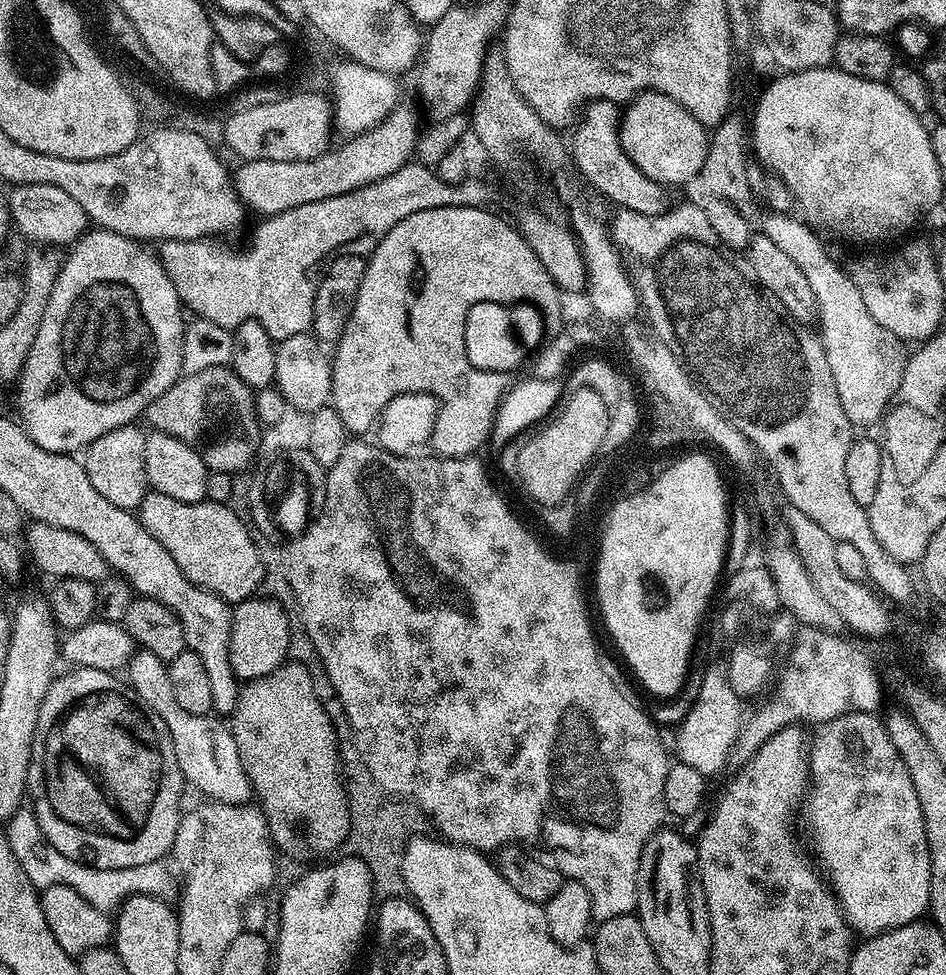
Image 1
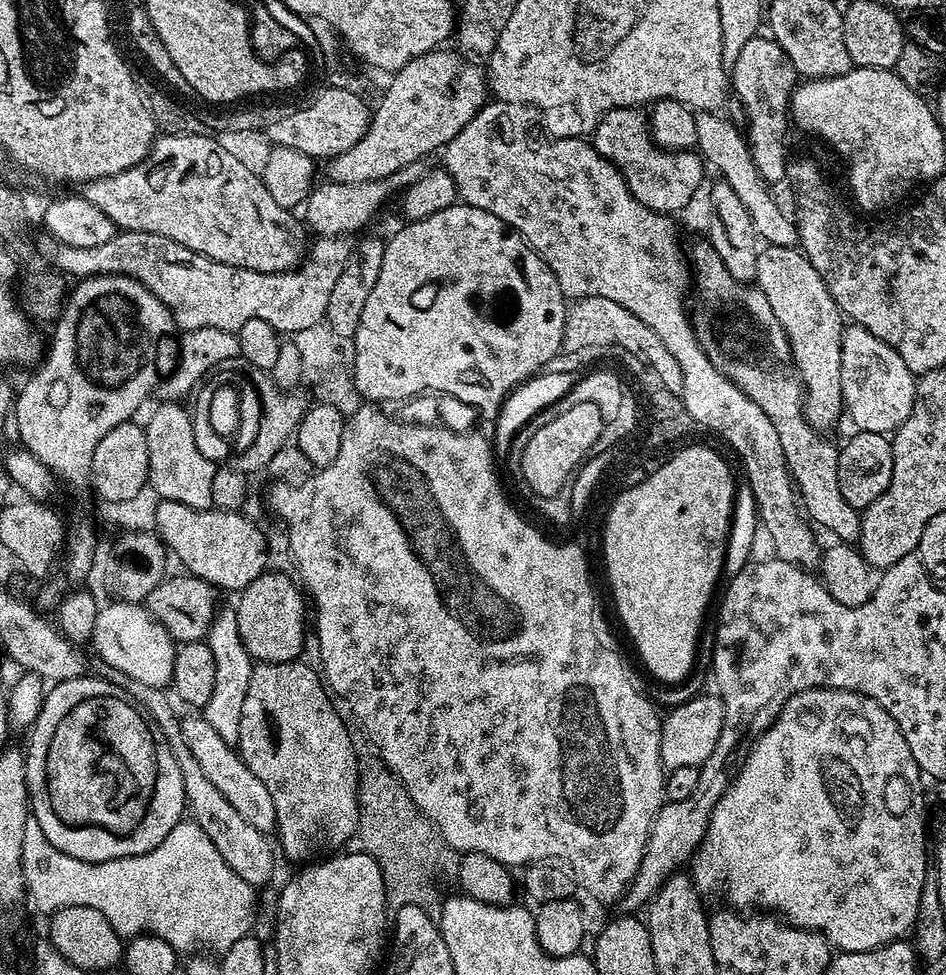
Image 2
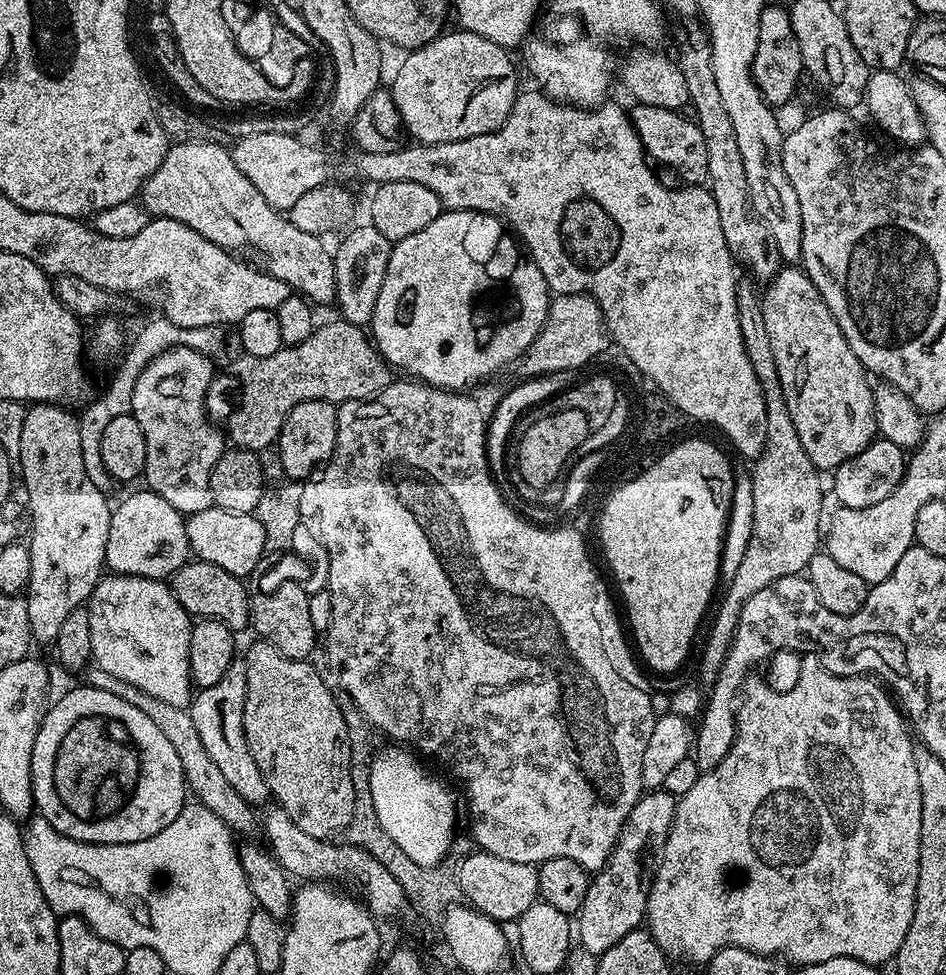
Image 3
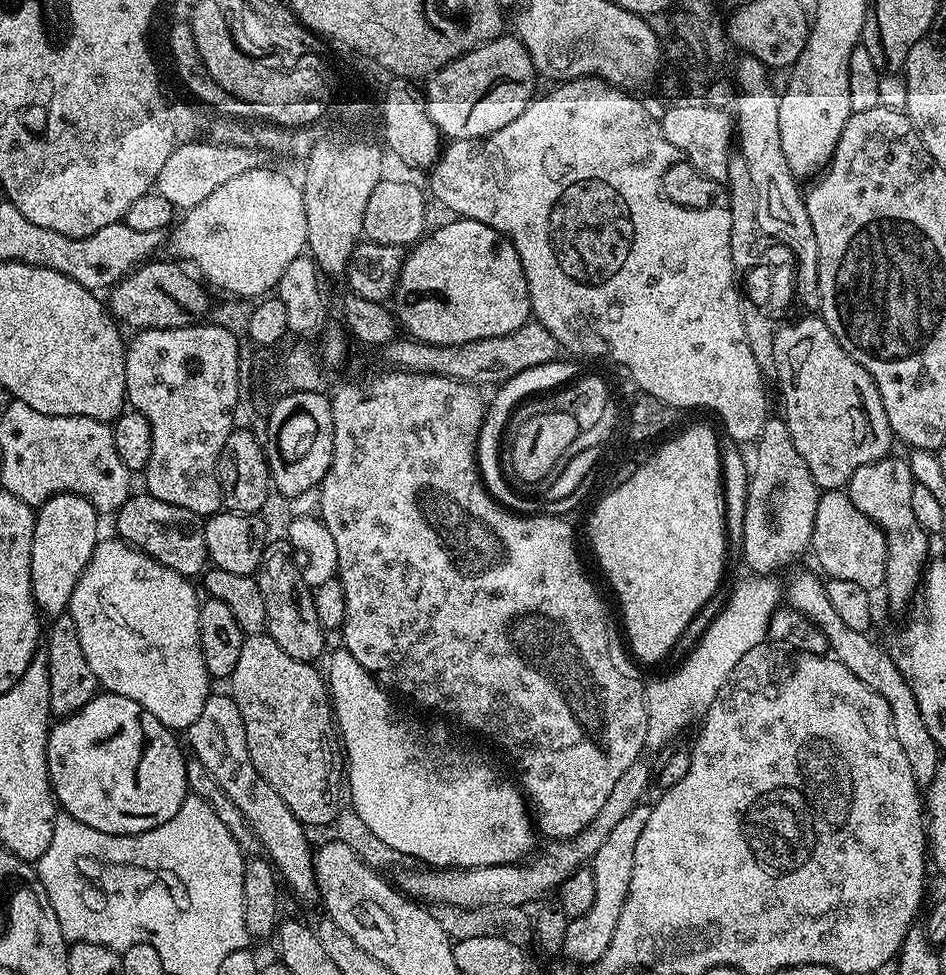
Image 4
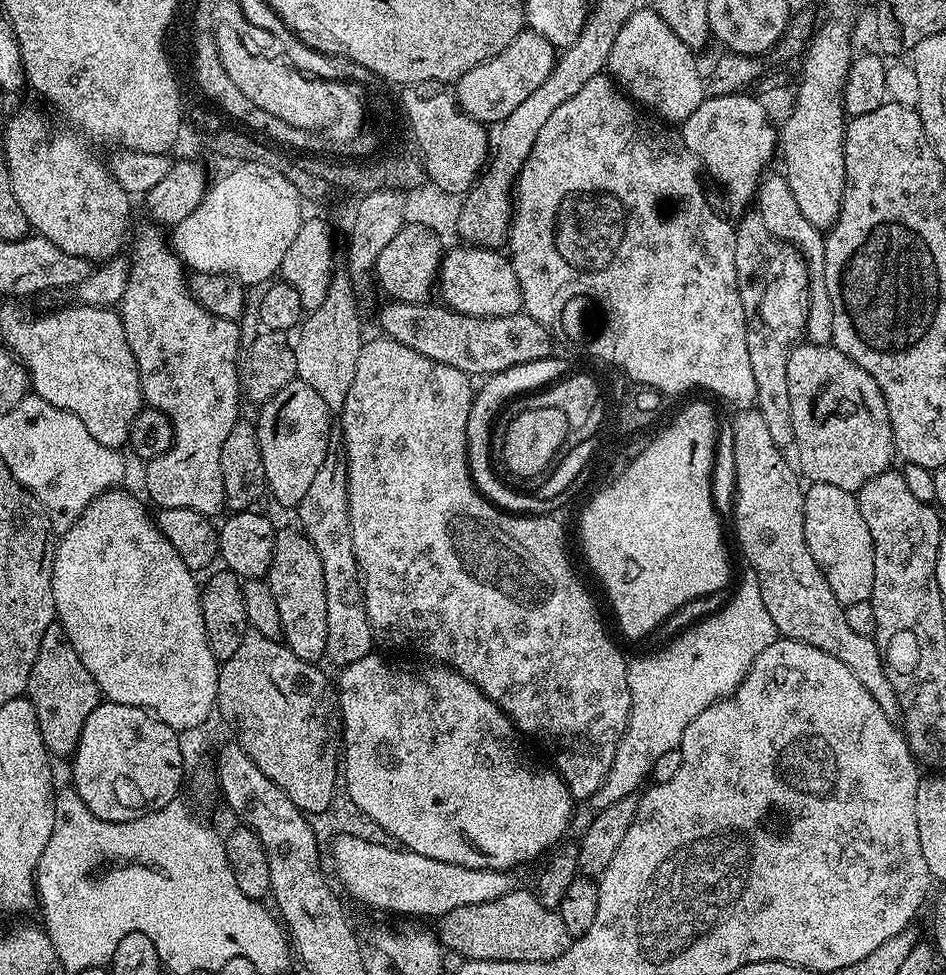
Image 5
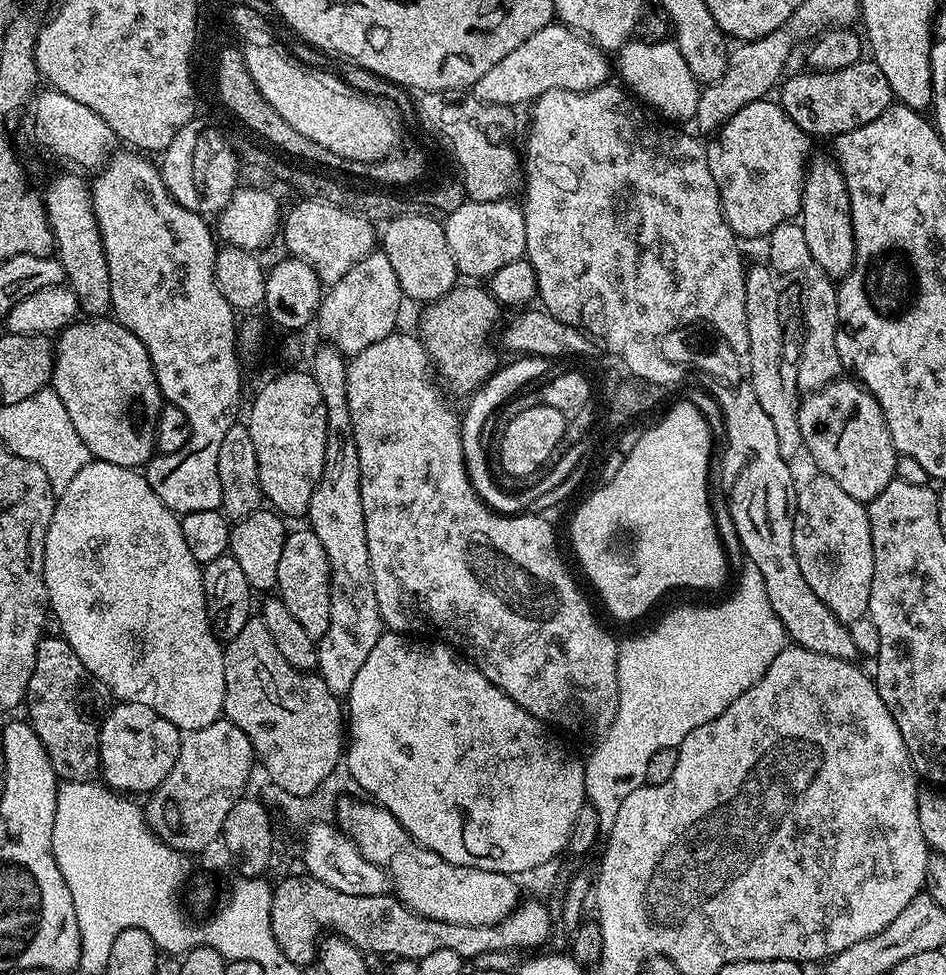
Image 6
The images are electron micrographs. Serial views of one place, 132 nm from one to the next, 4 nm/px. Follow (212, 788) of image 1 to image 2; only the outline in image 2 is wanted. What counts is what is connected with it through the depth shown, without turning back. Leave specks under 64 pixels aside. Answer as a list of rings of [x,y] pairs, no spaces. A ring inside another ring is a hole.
[[[192,714],[189,720],[187,718],[183,721],[182,733],[195,760],[199,761],[199,765],[203,767],[203,771],[210,781],[218,786],[219,793],[252,826],[256,826],[262,833],[271,833],[276,827],[276,815],[270,798],[270,790],[266,790],[266,786],[262,786],[262,781],[255,776],[254,770],[250,770],[250,766],[246,766],[239,751],[233,745],[224,742],[221,735],[218,734],[218,730],[214,730],[214,726],[210,726],[210,722],[206,722],[203,715],[200,714]]]

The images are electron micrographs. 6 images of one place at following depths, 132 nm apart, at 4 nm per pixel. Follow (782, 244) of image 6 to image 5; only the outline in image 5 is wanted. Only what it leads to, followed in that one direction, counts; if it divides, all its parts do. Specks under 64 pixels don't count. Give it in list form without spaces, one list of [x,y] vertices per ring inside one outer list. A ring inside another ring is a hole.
[[[765,175],[756,190],[755,207],[758,209],[762,222],[776,240],[792,245],[800,254],[803,267],[808,277],[808,317],[804,327],[807,339],[814,344],[832,344],[832,327],[834,326],[834,310],[830,306],[830,294],[826,290],[826,250],[824,249],[825,233],[821,229],[810,226],[810,221],[798,210],[798,201],[790,190],[788,181],[783,175]]]

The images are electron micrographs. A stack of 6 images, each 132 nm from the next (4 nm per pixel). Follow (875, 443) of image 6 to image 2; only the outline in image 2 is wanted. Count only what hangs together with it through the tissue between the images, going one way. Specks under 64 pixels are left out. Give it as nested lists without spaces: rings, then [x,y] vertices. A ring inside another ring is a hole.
[[[773,244],[761,247],[757,254],[757,276],[755,283],[766,294],[766,302],[770,302],[770,310],[774,310],[774,318],[782,326],[788,346],[792,351],[792,363],[804,385],[804,416],[814,431],[821,434],[831,433],[831,428],[845,415],[842,392],[842,342],[845,321],[839,306],[834,302],[826,282],[814,270],[814,266],[804,257],[799,247],[787,248]]]

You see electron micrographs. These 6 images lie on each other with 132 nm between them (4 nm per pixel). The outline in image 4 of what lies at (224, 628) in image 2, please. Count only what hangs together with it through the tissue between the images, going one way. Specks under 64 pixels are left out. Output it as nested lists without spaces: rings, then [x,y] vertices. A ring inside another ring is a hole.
[[[209,695],[206,706],[202,706],[202,714],[198,714],[193,724],[186,729],[187,747],[193,748],[195,759],[202,762],[214,782],[242,810],[248,819],[249,826],[260,842],[261,849],[278,873],[279,879],[292,887],[292,892],[300,900],[315,901],[318,896],[316,886],[316,861],[314,844],[308,841],[305,825],[301,824],[294,814],[290,814],[290,806],[278,798],[274,786],[254,770],[254,762],[250,762],[250,750],[246,746],[246,726],[242,726],[242,714],[238,714],[238,706],[231,695]]]

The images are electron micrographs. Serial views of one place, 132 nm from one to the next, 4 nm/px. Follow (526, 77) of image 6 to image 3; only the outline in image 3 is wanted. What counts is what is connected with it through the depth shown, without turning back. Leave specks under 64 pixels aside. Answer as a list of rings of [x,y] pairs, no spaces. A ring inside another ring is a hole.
[[[463,30],[445,31],[443,34],[424,44],[413,48],[400,64],[396,77],[390,83],[394,106],[398,106],[400,123],[403,131],[412,135],[413,141],[422,144],[445,144],[474,138],[478,134],[497,132],[508,120],[510,110],[518,95],[516,88],[516,68],[512,65],[509,49],[482,38],[482,34]]]

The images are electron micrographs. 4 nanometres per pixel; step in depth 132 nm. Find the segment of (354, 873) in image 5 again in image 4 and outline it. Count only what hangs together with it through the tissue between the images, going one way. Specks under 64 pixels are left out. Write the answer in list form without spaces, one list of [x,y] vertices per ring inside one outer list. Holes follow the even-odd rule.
[[[644,758],[636,760],[634,766],[630,766],[630,770],[626,770],[626,774],[622,774],[622,778],[618,778],[618,783],[614,785],[610,798],[606,798],[606,806],[602,806],[602,810],[598,810],[598,814],[594,818],[594,822],[590,822],[590,826],[586,826],[577,836],[572,836],[569,840],[549,839],[541,856],[533,855],[531,858],[515,864],[495,864],[477,868],[429,867],[427,870],[420,870],[424,872],[404,872],[401,874],[400,880],[398,879],[400,891],[406,896],[411,896],[417,902],[427,902],[432,906],[450,908],[492,908],[493,906],[514,906],[515,904],[528,906],[531,900],[539,901],[544,898],[539,898],[539,896],[544,896],[547,892],[555,893],[560,884],[566,882],[566,878],[570,874],[574,874],[574,870],[585,867],[594,858],[594,854],[598,854],[598,849],[602,846],[602,842],[606,842],[610,830],[614,830],[614,826],[618,826],[618,822],[622,822],[622,818],[626,818],[626,814],[630,814],[630,810],[634,810],[636,805],[645,799],[644,791],[647,790],[648,783],[651,780],[653,783],[654,780],[654,768],[651,768],[646,760]]]

